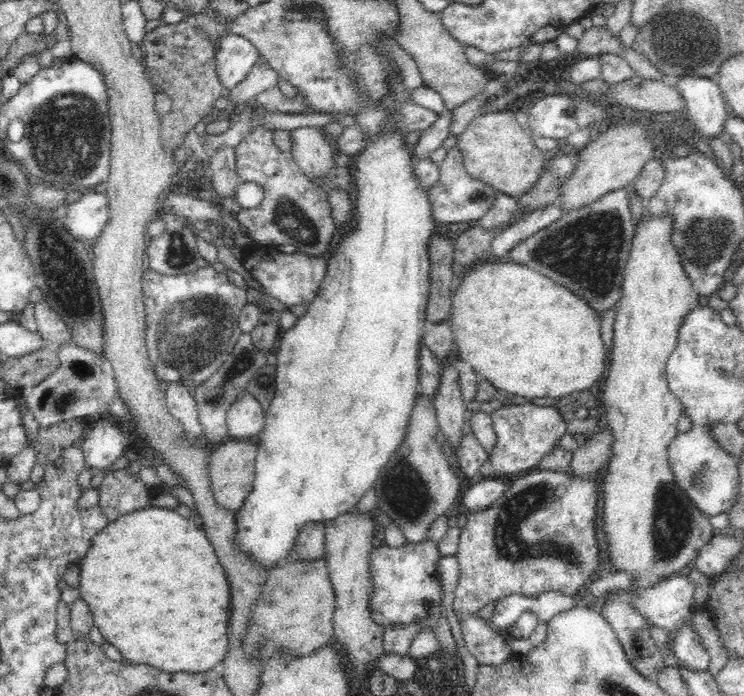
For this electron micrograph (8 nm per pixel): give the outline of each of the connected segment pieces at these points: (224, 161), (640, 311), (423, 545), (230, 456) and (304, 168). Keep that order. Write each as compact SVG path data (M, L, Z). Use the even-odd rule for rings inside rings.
M220 147L210 154L209 172L214 188L214 198L220 204L226 196L235 198L236 190L242 183L237 177L235 148Z
M672 214L668 216L644 216L640 224L635 226L632 246L629 250L628 262L625 268L622 296L618 302L614 322L614 338L608 378L604 384L604 392L600 402L606 409L608 427L612 429L614 444L612 457L604 477L604 532L610 550L610 564L616 572L632 573L632 584L626 588L610 591L604 596L598 606L604 619L616 631L620 643L632 667L642 675L656 680L656 673L663 669L664 658L659 646L651 637L648 622L633 607L634 596L640 587L649 587L654 583L667 579L672 574L678 574L682 568L698 556L700 549L708 544L717 530L712 528L708 516L701 514L695 504L674 481L672 469L668 463L668 447L677 435L678 418L683 407L680 400L671 392L667 382L666 364L679 340L679 331L689 313L698 306L700 294L692 286L690 277L682 267L680 253L676 244L672 243Z
M431 539L419 543L408 542L399 547L378 542L369 554L369 575L373 588L369 612L373 622L384 630L392 626L408 626L421 620L425 628L422 631L431 630L431 634L435 634L438 639L439 648L435 656L448 658L458 653L458 646L450 631L450 624L442 613L444 592L440 575L436 572L436 564L442 557L438 551L438 543Z
M228 439L211 447L211 456L208 460L209 480L215 501L228 511L238 511L246 496L252 492L256 478L255 459L257 456L257 443L242 442Z
M302 127L291 131L291 152L302 173L317 181L329 173L336 163L332 146L326 141L325 133L316 127Z

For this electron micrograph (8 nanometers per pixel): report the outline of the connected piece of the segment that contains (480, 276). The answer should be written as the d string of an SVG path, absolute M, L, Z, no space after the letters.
M475 262L462 276L451 298L451 309L453 344L464 366L512 397L527 401L539 397L562 399L572 392L595 391L604 374L607 353L597 314L584 299L526 265Z

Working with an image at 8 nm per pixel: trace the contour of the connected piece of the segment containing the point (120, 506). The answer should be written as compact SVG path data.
M110 470L101 482L98 490L97 506L103 511L108 523L120 516L150 508L150 500L158 494L146 490L144 482L134 474L124 470Z

